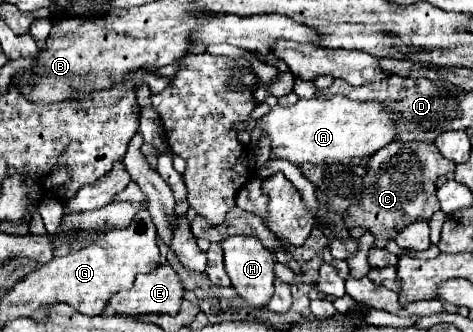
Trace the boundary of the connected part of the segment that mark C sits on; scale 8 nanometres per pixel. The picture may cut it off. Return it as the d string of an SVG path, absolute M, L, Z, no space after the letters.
M395 140L377 150L367 160L367 174L363 176L363 194L357 204L345 212L347 228L365 228L375 236L375 248L385 248L405 226L417 220L431 220L439 210L435 194L435 180L455 170L455 164L441 156L433 142L401 142Z

